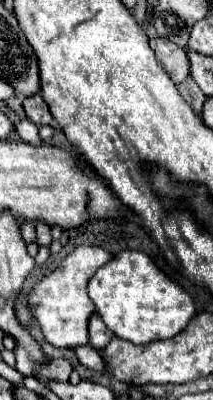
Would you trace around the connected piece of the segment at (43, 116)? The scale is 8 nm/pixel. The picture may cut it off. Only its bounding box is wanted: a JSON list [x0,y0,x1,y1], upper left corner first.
[23,94,51,126]

